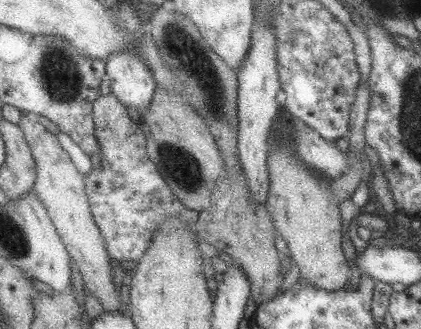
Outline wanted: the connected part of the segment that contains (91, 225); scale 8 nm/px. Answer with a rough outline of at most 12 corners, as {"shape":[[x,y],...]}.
{"shape":[[32,114],[17,124],[36,163],[33,189],[85,285],[118,313],[114,262],[85,174]]}

